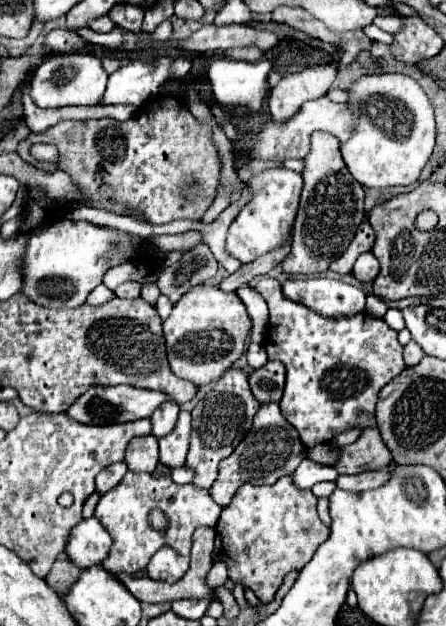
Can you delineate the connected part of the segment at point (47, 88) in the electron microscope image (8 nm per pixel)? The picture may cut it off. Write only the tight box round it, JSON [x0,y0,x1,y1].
[30,52,106,110]

